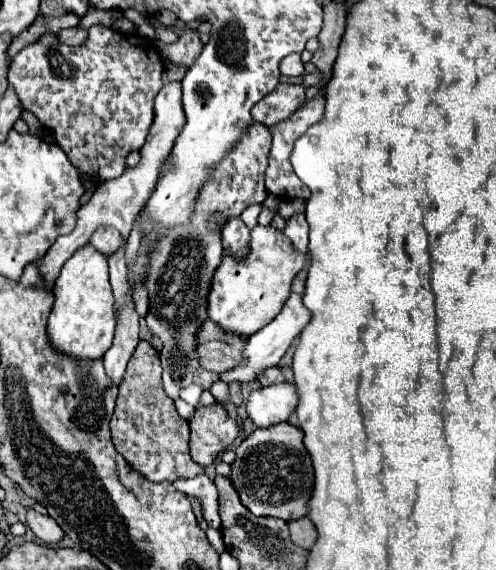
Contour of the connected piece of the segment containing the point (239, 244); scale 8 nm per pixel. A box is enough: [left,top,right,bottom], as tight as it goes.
[222,216,250,258]

